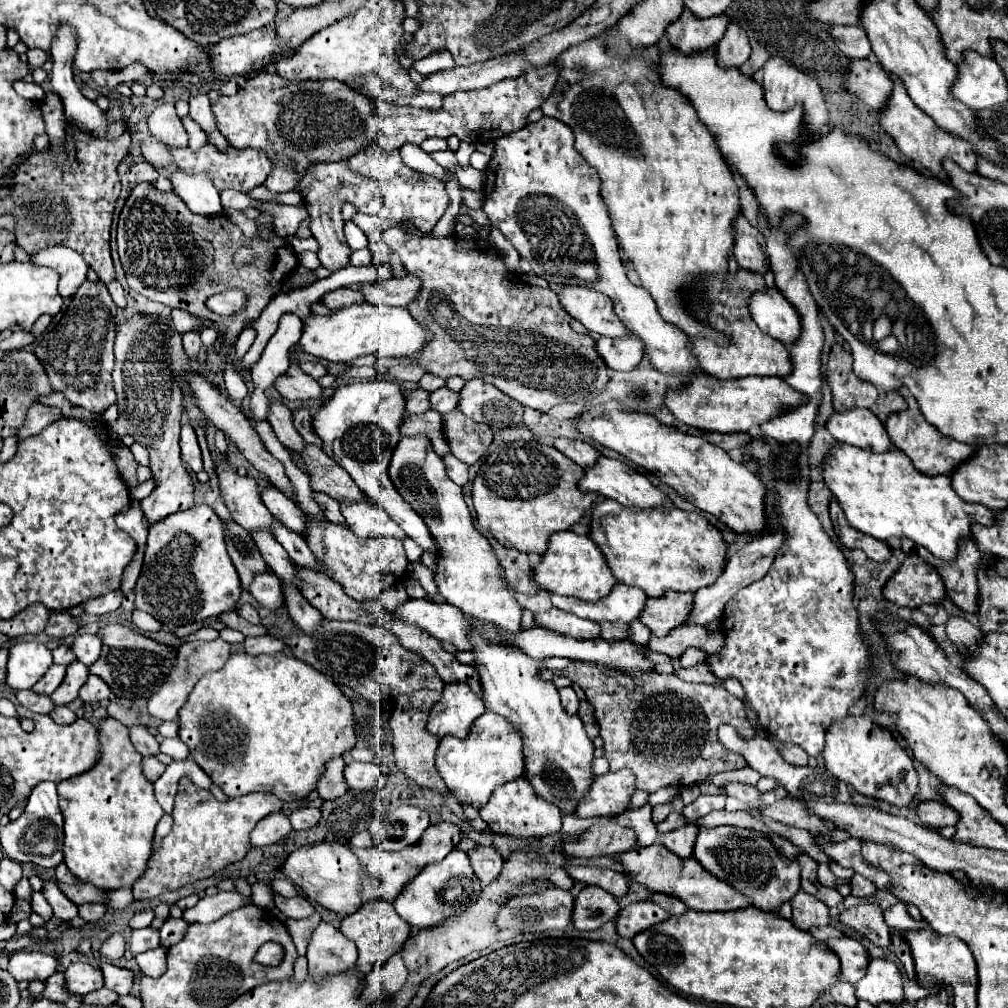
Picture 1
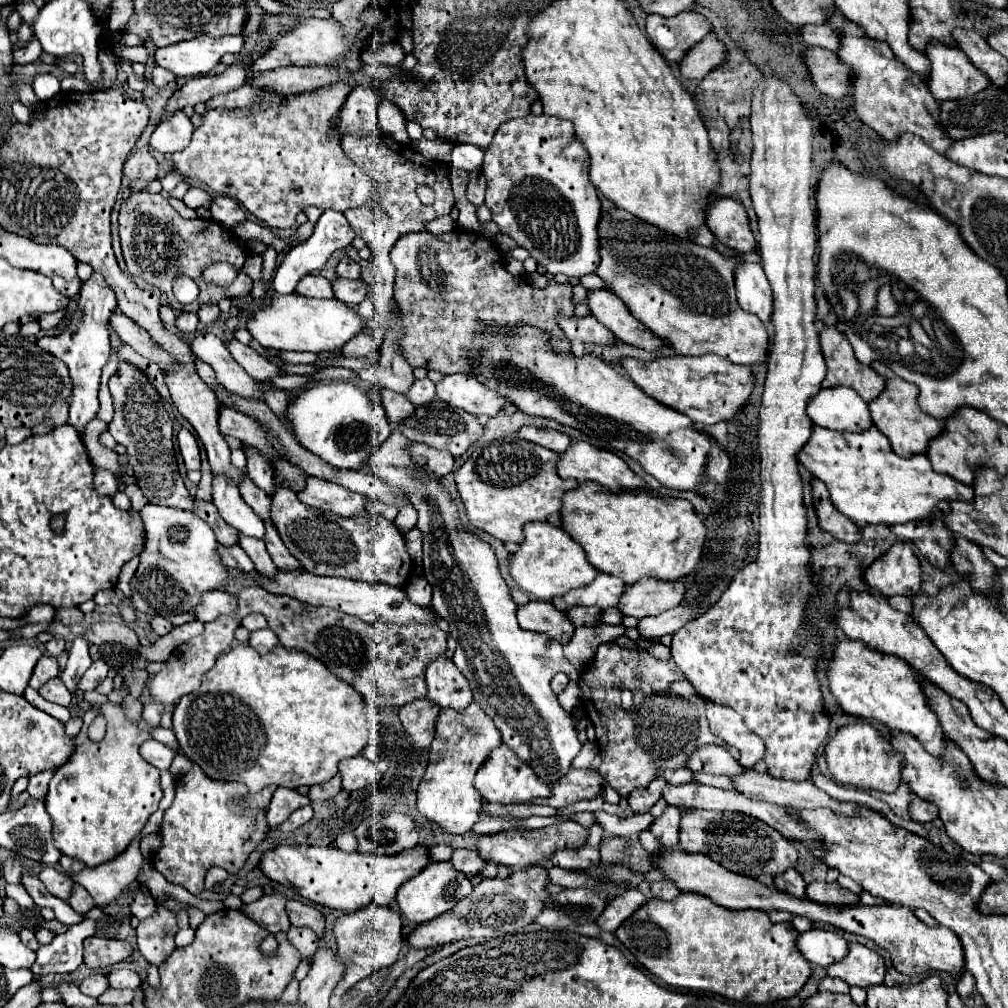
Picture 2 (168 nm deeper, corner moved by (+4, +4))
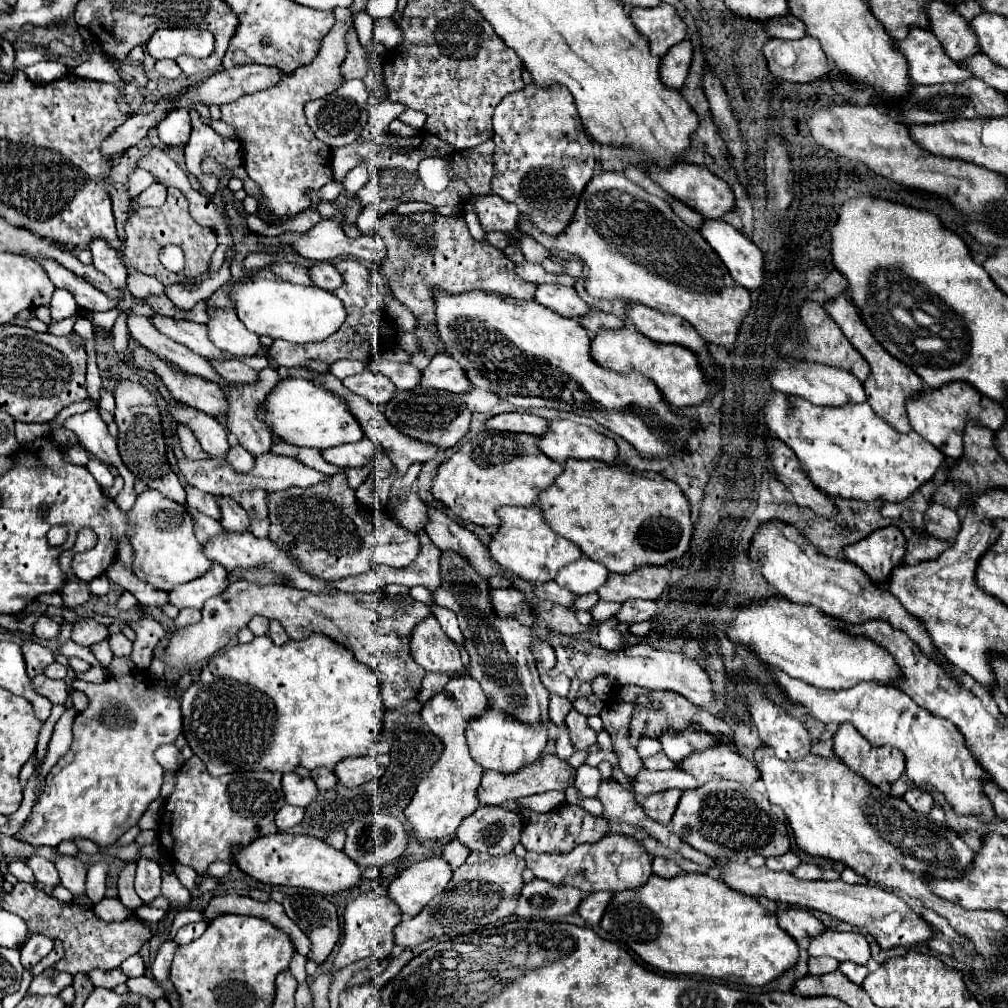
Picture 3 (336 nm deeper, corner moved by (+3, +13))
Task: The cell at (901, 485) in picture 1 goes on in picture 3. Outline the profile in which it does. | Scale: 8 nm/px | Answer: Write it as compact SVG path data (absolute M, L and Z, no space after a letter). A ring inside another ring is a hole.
M775 390L765 406L765 424L797 454L809 480L819 490L825 490L829 496L853 498L863 502L871 502L877 498L883 502L901 502L909 498L921 484L933 478L943 462L943 454L935 446L931 446L931 442L925 442L925 438L921 438L915 430L911 430L909 434L893 430L893 426L877 416L867 402L849 406L813 406L811 402L805 402L805 398L789 396Z

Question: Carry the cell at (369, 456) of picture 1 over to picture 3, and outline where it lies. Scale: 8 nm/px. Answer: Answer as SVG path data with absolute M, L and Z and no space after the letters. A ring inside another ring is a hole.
M285 378L277 382L277 386L265 396L257 418L271 430L275 438L293 446L325 450L345 442L359 442L363 438L363 430L345 406L345 402L325 392L323 388L317 388L317 384L305 378Z

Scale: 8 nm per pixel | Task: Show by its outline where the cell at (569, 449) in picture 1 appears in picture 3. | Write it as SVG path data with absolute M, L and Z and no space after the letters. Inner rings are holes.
M507 412L507 414L497 414L491 416L485 426L489 430L505 430L505 432L525 432L525 434L543 434L547 420L539 418L529 412Z

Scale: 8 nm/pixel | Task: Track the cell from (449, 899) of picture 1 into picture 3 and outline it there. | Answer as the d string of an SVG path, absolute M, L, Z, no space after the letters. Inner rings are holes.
M427 858L405 868L387 888L389 898L399 906L405 916L419 914L433 896L437 896L451 880L453 870L447 862L437 858Z

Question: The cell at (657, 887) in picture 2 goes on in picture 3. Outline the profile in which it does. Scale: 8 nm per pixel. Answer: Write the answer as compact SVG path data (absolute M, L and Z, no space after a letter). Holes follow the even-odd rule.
M655 856L655 858L653 858L653 874L663 876L663 878L673 878L673 876L679 874L679 866L677 866L675 860L671 860L671 858Z

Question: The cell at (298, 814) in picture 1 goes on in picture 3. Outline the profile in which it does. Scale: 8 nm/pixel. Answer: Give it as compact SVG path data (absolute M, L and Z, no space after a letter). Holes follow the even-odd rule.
M291 804L283 806L283 808L277 812L277 816L275 816L277 828L283 832L285 828L297 826L297 824L301 822L301 818L303 818L303 812L305 812L305 810L299 808L299 806L291 806Z

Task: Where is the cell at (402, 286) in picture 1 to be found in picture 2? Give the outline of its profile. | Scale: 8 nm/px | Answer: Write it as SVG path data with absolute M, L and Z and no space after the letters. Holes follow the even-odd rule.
M336 279L334 285L334 297L348 305L360 305L368 297L368 283L360 279Z

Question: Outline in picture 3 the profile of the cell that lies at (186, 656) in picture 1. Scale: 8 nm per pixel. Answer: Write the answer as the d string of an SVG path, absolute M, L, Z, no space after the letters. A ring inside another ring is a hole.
M235 582L229 584L219 596L209 598L201 612L203 618L197 624L181 628L165 648L167 664L171 664L181 674L185 672L185 666L191 666L193 672L203 664L203 660L225 648L227 642L241 628L245 628L255 614L259 614L269 620L279 620L293 640L303 640L317 632L353 650L357 662L363 662L377 674L387 710L399 708L407 700L417 698L421 690L425 670L421 670L421 666L417 666L413 662L413 656L409 654L409 630L413 630L413 622L421 622L421 618L431 612L425 604L413 600L409 594L391 596L385 590L377 590L375 594L315 594L291 586L257 586L253 582Z

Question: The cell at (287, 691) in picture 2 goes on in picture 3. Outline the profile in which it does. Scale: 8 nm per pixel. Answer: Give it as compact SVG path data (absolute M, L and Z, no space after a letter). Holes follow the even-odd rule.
M311 634L305 640L289 640L283 646L273 644L273 640L269 636L257 636L253 642L249 644L237 644L231 646L219 654L215 654L201 670L199 680L193 682L181 696L181 710L183 710L183 736L187 738L187 744L191 746L191 750L205 762L209 774L213 776L223 776L229 772L237 772L237 770L273 770L273 772L293 772L297 766L303 768L319 768L319 766L327 766L329 770L333 770L337 766L339 760L343 758L355 758L355 756L367 756L371 746L375 744L375 740L381 734L383 728L383 714L385 714L385 706L383 706L383 698L381 698L381 686L377 676L373 674L373 670L369 670L365 664L357 662L353 652L347 650L345 646L333 642L331 638L325 638L323 634Z

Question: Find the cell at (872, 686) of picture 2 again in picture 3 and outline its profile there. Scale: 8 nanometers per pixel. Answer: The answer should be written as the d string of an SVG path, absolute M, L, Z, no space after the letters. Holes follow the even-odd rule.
M769 596L763 602L739 606L735 620L727 628L727 636L731 642L749 648L765 664L819 688L847 690L863 680L889 684L899 678L897 664L887 650L875 642L865 642L865 638L853 638L841 632L835 620L819 608L793 604L785 596Z

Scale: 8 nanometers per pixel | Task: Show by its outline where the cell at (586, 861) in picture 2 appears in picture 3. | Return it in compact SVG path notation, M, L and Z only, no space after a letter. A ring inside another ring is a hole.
M561 804L545 814L531 812L527 808L519 808L523 816L523 830L521 830L521 844L529 852L569 852L579 844L585 842L597 842L607 834L607 818L605 816L593 816L583 806L575 804Z

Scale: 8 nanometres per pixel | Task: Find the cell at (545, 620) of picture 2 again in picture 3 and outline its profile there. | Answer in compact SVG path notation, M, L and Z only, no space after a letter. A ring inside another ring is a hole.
M499 588L499 590L489 590L491 596L491 608L499 618L513 616L525 626L535 624L533 610L525 610L525 596L517 588Z

